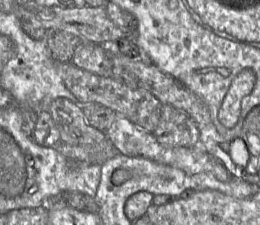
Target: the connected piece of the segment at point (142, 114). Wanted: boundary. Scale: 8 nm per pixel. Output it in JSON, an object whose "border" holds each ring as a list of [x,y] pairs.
{"border":[[[56,62],[56,68],[68,90],[76,97],[80,104],[97,103],[112,109],[116,115],[127,118],[138,128],[154,133],[160,116],[162,103],[145,87],[132,89],[113,77],[103,77],[79,67],[71,62]]]}

